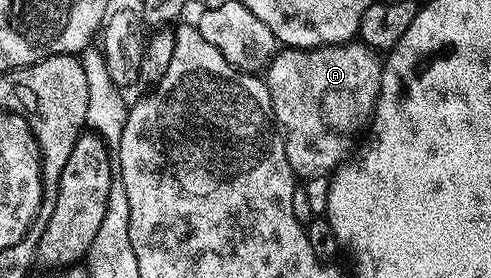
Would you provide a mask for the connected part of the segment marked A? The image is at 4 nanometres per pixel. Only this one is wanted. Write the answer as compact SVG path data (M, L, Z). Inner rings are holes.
M361 43L324 45L320 49L283 48L274 54L264 73L274 108L274 120L286 139L286 154L295 178L322 177L333 174L354 149L358 136L373 122L378 96L382 93L383 62Z

